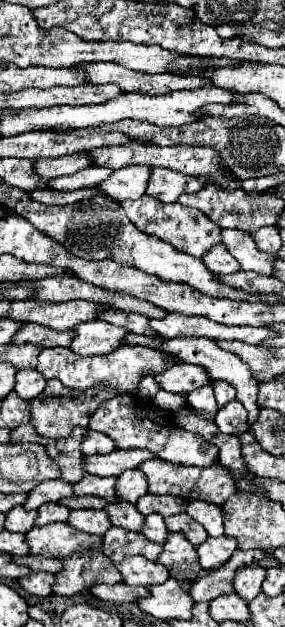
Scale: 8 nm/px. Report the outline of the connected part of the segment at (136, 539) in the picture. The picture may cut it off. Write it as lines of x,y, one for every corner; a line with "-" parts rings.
111,527
103,535
103,553
111,561
123,561
129,555
143,555
149,561
157,561
161,549
159,543
147,541
141,533
125,531
121,527

